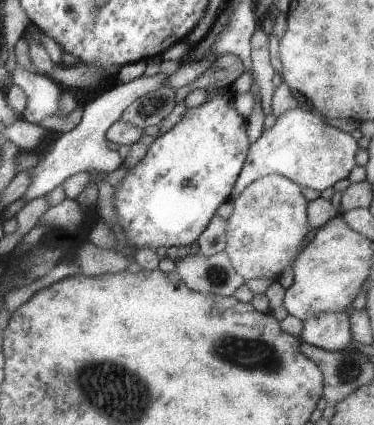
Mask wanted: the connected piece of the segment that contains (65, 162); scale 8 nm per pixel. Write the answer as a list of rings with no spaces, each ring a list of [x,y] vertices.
[[[159,72],[150,76],[143,75],[126,84],[114,83],[108,91],[101,93],[96,99],[85,107],[81,123],[71,132],[63,134],[49,149],[47,155],[34,169],[34,182],[23,197],[27,201],[34,200],[42,195],[48,194],[59,185],[63,185],[68,179],[81,172],[95,171],[111,173],[117,170],[123,159],[119,152],[109,148],[106,138],[107,130],[120,119],[121,114],[127,106],[136,99],[167,86],[167,79],[172,74]]]

